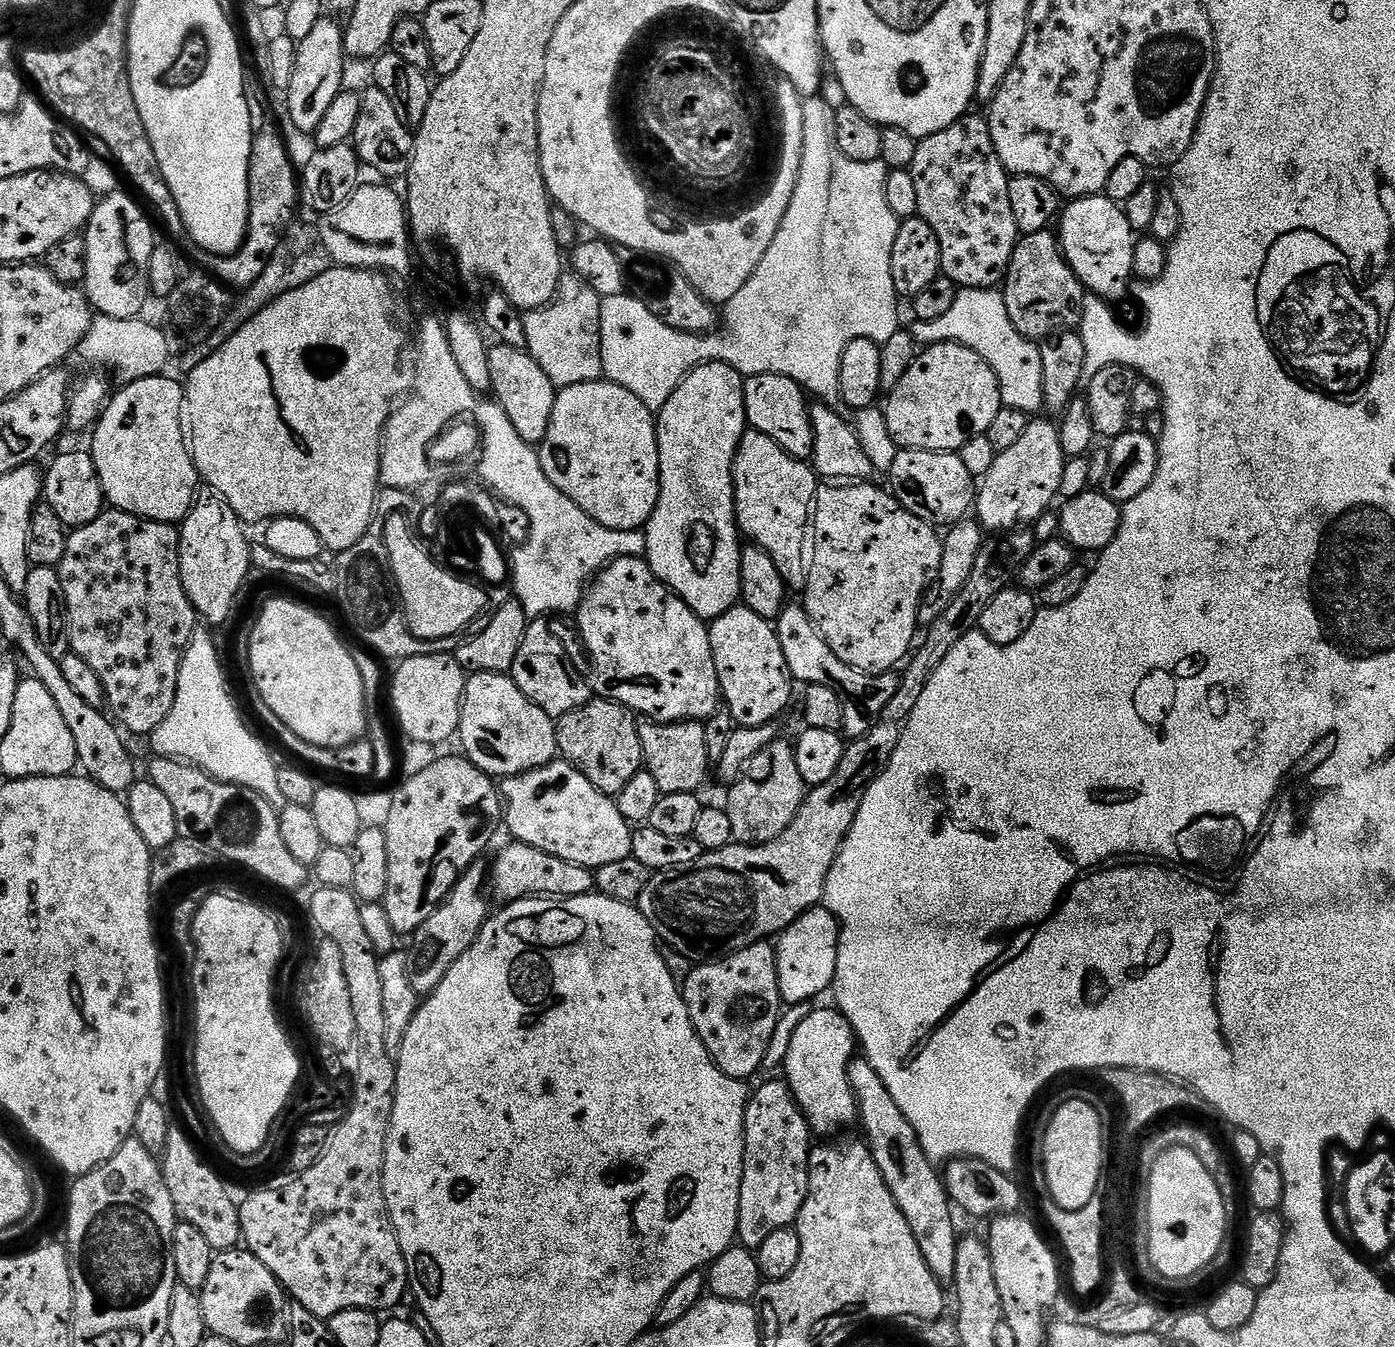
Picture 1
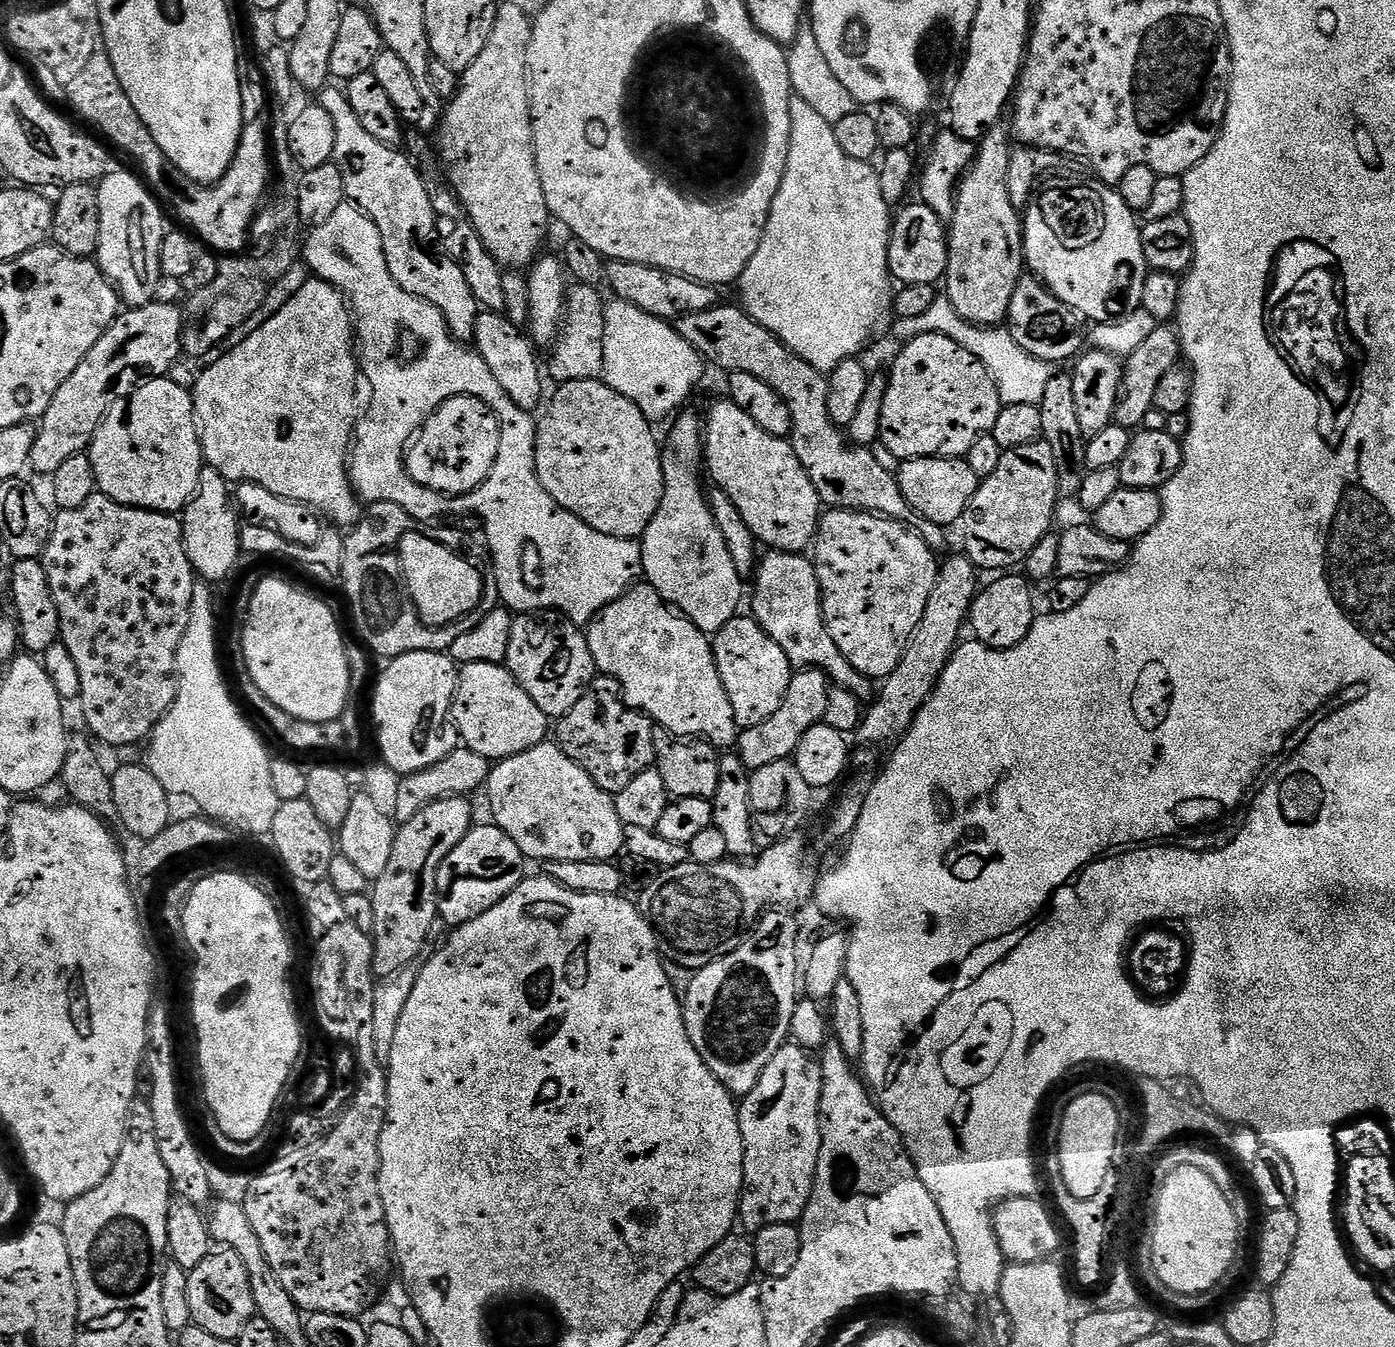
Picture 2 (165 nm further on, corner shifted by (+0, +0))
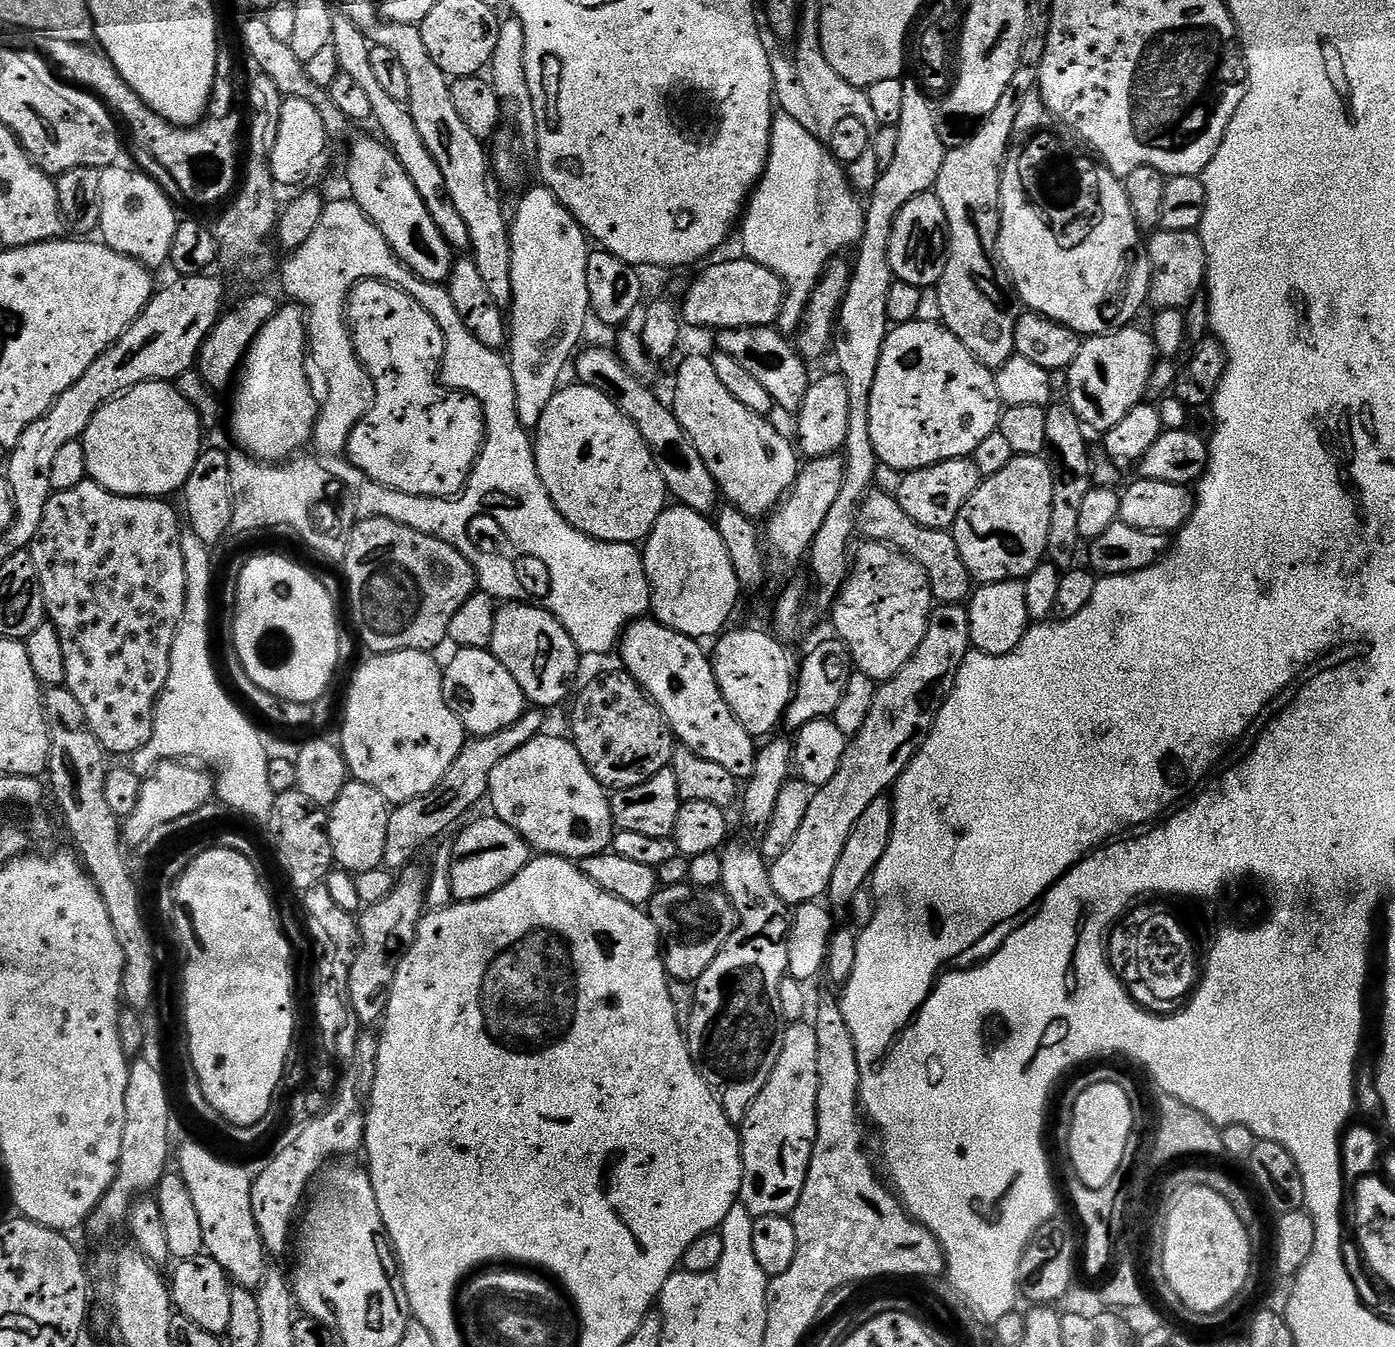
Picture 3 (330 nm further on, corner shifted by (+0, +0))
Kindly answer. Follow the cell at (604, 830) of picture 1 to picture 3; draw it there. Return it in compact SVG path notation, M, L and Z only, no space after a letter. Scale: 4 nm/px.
M541 734L535 736L526 746L514 750L510 758L502 758L498 766L494 766L494 774L490 774L490 786L487 799L492 800L491 811L506 826L510 826L523 838L533 853L546 856L562 856L566 860L579 862L599 856L609 851L614 825L612 821L612 802L609 793L590 774L586 762L582 762L582 754L578 754L571 739L560 736Z

